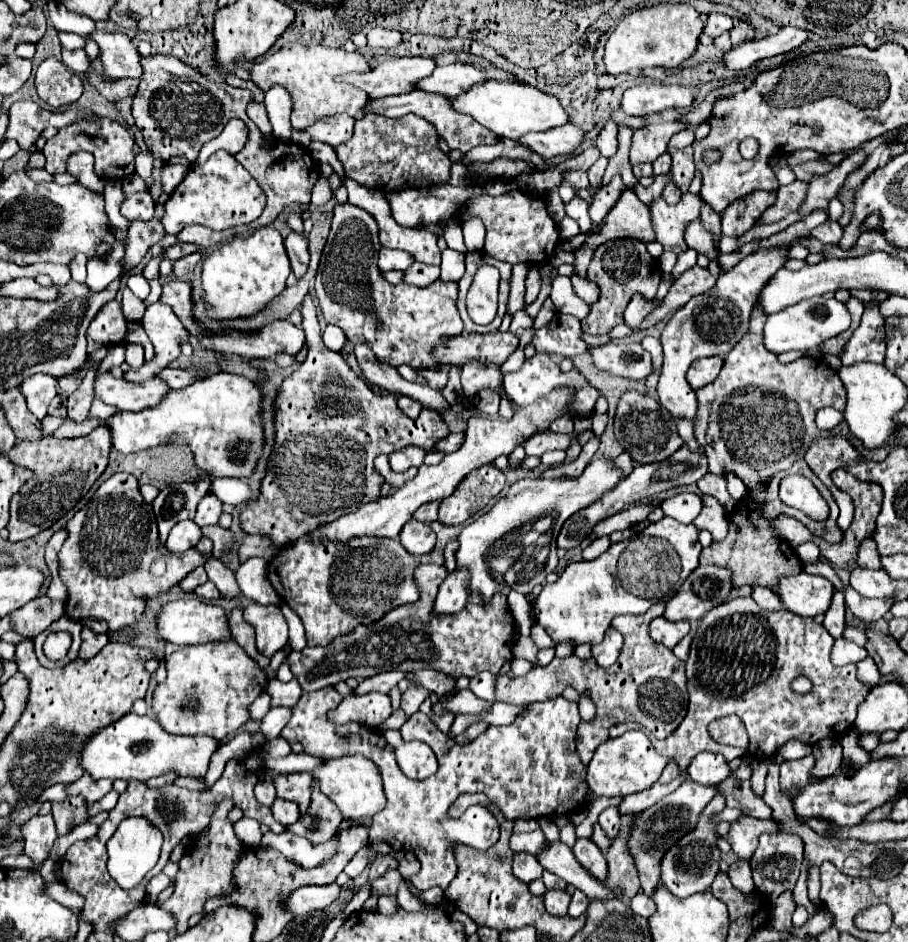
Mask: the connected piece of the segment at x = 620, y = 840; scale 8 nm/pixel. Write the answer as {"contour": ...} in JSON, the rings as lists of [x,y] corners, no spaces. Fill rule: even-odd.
{"contour":[[[631,813],[621,817],[619,837],[613,841],[611,849],[605,855],[609,863],[609,875],[605,881],[611,881],[611,885],[623,885],[623,893],[627,893],[627,899],[637,895],[639,891],[639,871],[635,865],[635,857],[627,845],[635,817],[637,815],[631,815]]]}

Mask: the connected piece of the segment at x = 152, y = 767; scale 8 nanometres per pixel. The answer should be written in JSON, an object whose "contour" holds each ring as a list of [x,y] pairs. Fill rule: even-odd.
{"contour":[[[133,711],[127,713],[125,717],[121,717],[119,721],[115,721],[115,725],[109,725],[107,729],[101,729],[99,733],[95,733],[95,737],[91,737],[85,745],[83,745],[83,769],[89,771],[93,775],[93,779],[101,779],[101,777],[109,777],[113,779],[137,779],[137,781],[149,781],[151,777],[159,777],[165,775],[169,769],[175,771],[179,777],[205,777],[207,769],[209,769],[209,761],[211,755],[219,749],[219,741],[215,737],[183,737],[183,735],[171,735],[167,733],[157,719],[151,717],[139,717]]]}

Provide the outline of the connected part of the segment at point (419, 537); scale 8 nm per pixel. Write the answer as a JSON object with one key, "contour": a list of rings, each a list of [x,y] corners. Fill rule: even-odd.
{"contour":[[[411,519],[403,529],[401,529],[401,535],[399,535],[399,541],[401,545],[415,557],[421,557],[421,555],[429,555],[435,547],[435,533],[429,525],[425,523],[417,523],[415,519]]]}

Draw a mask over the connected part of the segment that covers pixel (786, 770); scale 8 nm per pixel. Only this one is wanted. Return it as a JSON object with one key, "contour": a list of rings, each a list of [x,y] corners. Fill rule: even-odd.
{"contour":[[[812,754],[797,761],[783,761],[779,777],[782,793],[788,795],[790,791],[795,791],[796,794],[800,794],[807,785],[817,783],[819,779],[811,775],[813,767],[815,767],[815,757]]]}

